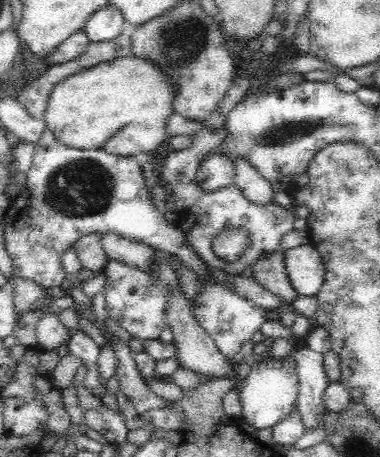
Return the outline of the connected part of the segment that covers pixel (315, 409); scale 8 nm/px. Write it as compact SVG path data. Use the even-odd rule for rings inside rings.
M298 338L296 344L296 376L300 380L300 394L296 398L296 408L306 424L306 430L314 430L314 428L322 428L316 418L318 412L328 412L324 402L322 402L322 394L324 388L328 384L328 376L324 374L324 356L314 352L304 338Z

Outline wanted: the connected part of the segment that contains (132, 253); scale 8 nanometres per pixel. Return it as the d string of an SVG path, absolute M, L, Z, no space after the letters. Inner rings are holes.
M98 234L102 248L106 250L106 254L110 256L110 260L118 260L124 262L128 266L138 266L142 270L150 270L152 262L154 262L154 248L142 242L134 242L128 238L122 238L118 234Z

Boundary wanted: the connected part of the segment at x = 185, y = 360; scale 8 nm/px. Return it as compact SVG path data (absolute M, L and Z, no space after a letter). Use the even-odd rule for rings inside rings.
M182 292L172 294L170 306L166 308L164 318L166 318L166 324L170 324L172 330L174 330L174 342L176 342L176 348L178 348L178 360L180 360L182 368L186 368L186 370L190 370L194 374L204 374L210 380L224 378L224 380L232 382L234 386L238 384L238 364L234 364L228 356L224 356L220 352L220 348L216 346L216 342L208 336L208 332L198 324L196 316L190 310L188 300L184 298Z

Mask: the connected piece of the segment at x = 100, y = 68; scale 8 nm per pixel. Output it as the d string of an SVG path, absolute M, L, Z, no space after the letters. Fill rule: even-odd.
M118 56L58 84L44 120L48 132L68 148L102 148L112 156L146 158L170 142L168 120L176 114L178 94L174 76L164 72L158 62L142 56Z

